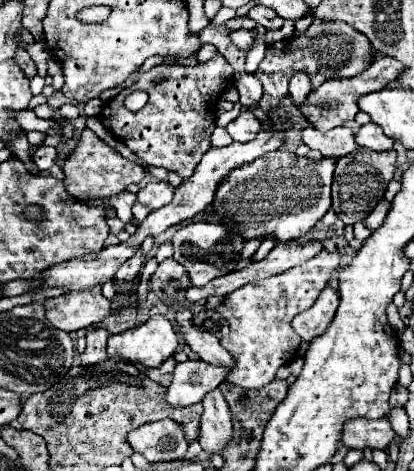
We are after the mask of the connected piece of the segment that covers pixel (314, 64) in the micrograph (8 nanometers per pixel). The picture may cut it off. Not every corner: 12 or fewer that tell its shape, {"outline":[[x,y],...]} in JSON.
{"outline":[[316,19],[306,33],[268,45],[256,71],[260,107],[288,95],[298,71],[354,77],[372,45],[342,21]]}

